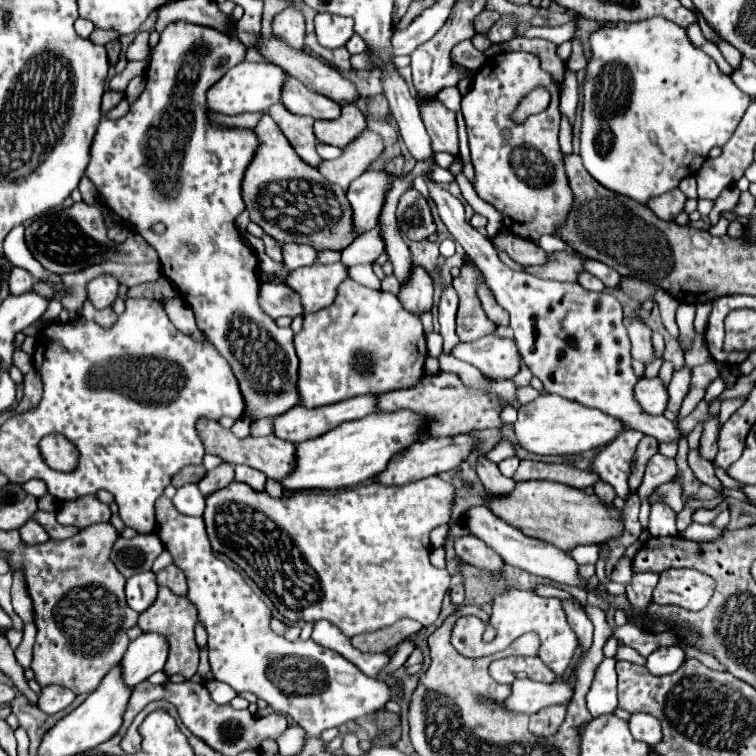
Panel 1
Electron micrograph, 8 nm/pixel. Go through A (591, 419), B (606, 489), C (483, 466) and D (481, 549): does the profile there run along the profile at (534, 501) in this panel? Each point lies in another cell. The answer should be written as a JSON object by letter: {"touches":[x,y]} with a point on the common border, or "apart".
{"A":"apart","B":{"touches":[602,502]},"C":{"touches":[502,494]},"D":"apart"}

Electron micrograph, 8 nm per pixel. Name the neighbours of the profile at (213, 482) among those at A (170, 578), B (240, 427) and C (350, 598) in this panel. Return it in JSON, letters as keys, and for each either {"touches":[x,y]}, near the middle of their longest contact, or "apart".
{"A":"apart","B":"apart","C":{"touches":[219,487]}}

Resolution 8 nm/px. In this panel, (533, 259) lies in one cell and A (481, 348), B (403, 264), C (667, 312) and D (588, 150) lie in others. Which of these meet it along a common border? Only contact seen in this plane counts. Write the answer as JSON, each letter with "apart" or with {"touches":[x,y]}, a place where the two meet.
{"A":"apart","B":"apart","C":"apart","D":"apart"}

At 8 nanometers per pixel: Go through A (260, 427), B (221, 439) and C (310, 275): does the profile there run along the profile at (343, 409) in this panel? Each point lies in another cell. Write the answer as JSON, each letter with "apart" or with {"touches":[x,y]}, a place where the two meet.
{"A":{"touches":[272,426]},"B":{"touches":[283,439]},"C":"apart"}

